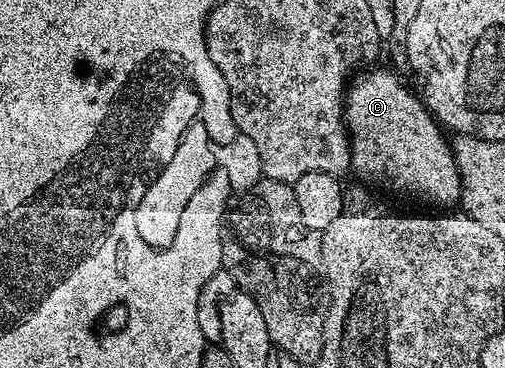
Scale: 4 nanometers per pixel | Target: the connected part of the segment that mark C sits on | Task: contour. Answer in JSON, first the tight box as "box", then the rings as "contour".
{"box":[343,68,461,207],"contour":[[[377,68],[362,72],[362,77],[358,76],[347,89],[343,116],[351,142],[352,172],[357,172],[362,177],[358,177],[362,182],[372,183],[374,186],[390,185],[391,188],[402,189],[405,193],[414,193],[433,205],[441,205],[437,207],[456,206],[461,200],[461,176],[457,171],[453,150],[447,137],[445,141],[446,134],[442,126],[433,120],[424,100],[414,90],[413,94],[395,74]]]}

